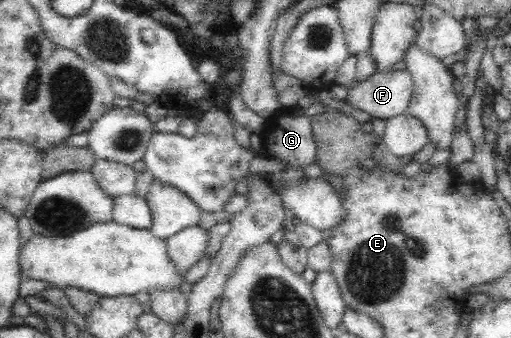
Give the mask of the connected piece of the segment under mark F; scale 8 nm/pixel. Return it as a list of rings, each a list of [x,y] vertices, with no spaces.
[[[405,70],[375,72],[346,94],[343,102],[375,118],[389,119],[403,114],[414,95],[412,73]]]

